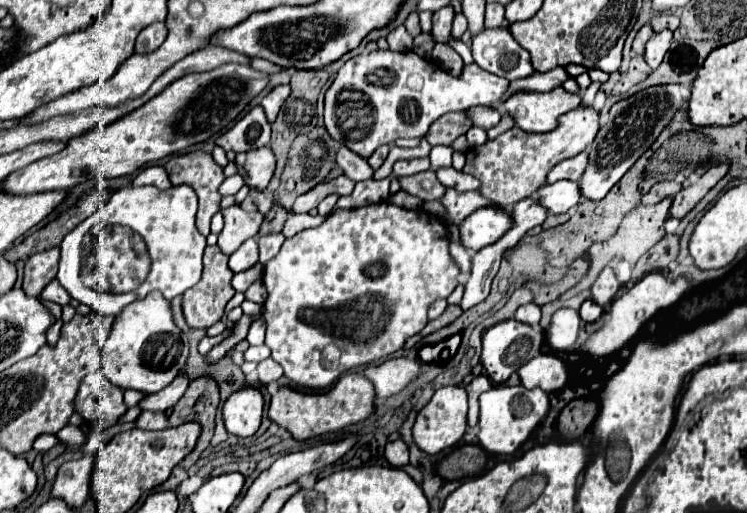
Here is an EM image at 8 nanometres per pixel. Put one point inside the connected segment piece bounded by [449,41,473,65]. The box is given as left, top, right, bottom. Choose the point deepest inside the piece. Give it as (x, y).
(464, 50)

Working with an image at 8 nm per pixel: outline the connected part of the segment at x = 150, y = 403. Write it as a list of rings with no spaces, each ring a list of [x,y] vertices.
[[[181,371],[177,375],[177,381],[173,381],[173,385],[169,385],[169,389],[163,389],[161,393],[147,395],[139,405],[141,405],[141,409],[149,409],[149,411],[167,411],[183,397],[187,385],[189,385],[189,379]]]

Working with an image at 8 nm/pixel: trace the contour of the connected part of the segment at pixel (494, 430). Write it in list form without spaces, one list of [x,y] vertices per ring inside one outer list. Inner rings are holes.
[[[495,385],[479,397],[479,445],[487,453],[513,455],[549,413],[549,397],[541,389]]]

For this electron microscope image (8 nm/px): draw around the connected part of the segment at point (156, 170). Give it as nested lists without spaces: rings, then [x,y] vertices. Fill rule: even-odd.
[[[153,165],[153,167],[145,167],[145,169],[133,179],[133,185],[135,185],[135,187],[153,185],[153,187],[165,191],[165,189],[171,187],[171,181],[169,181],[169,177],[167,177],[167,173],[165,173],[163,167]]]

